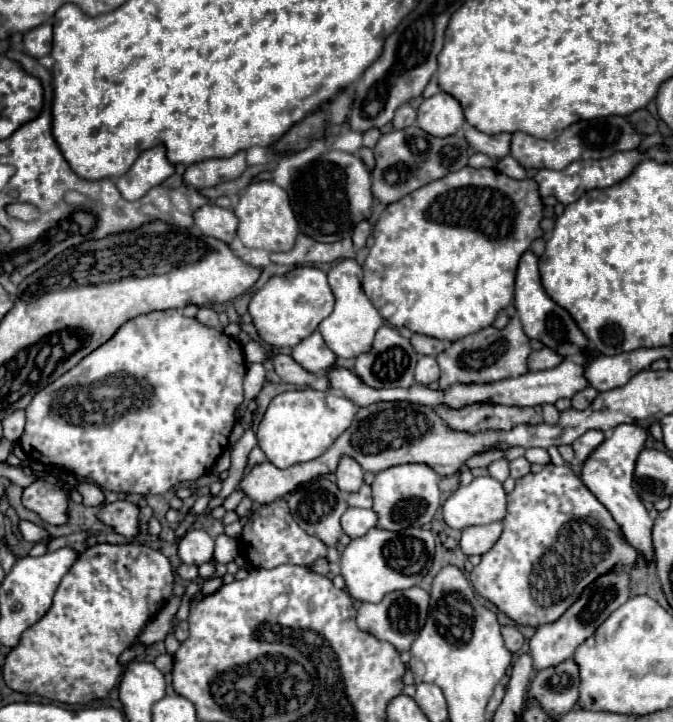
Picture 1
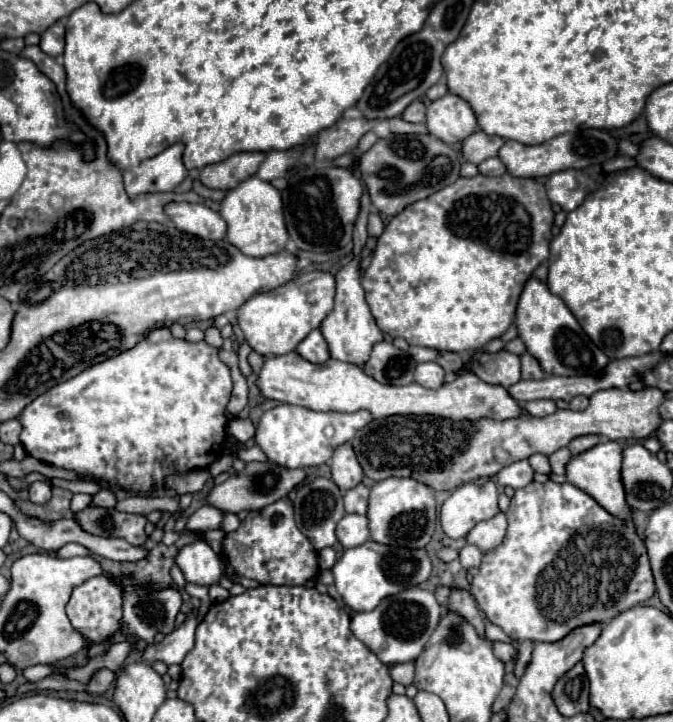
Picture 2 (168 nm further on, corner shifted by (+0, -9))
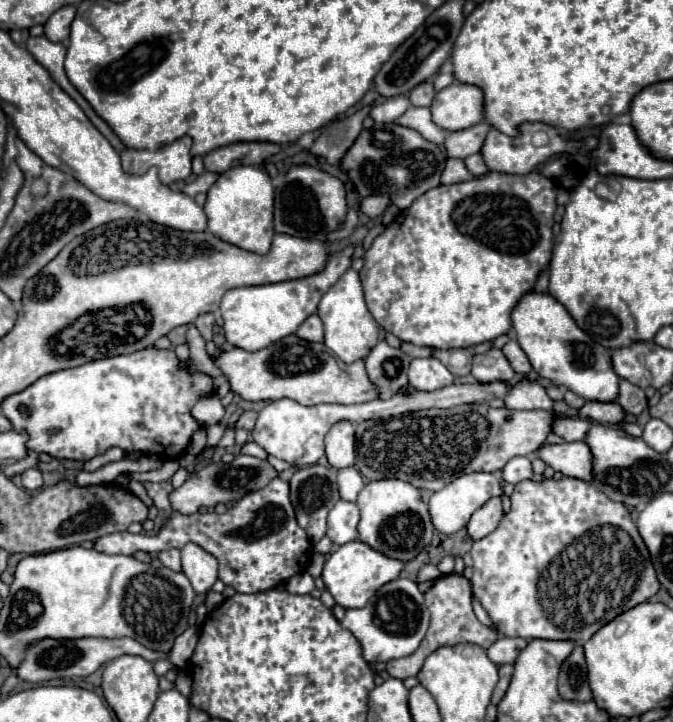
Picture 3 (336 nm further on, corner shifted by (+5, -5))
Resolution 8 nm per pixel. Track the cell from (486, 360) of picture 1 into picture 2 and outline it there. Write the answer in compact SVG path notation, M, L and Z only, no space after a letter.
M507 351L493 355L477 353L473 357L473 373L477 373L485 383L509 387L521 379L521 363L517 355Z

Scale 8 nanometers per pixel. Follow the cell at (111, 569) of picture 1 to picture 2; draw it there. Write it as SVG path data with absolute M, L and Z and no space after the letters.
M93 577L73 589L67 613L73 621L73 627L83 633L83 637L89 641L89 655L97 657L107 651L109 639L117 633L117 625L121 619L121 587L107 577Z

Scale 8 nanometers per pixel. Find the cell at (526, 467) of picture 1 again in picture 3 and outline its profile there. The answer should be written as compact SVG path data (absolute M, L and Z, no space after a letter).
M514 457L510 459L504 469L502 469L502 477L506 483L520 483L526 479L532 479L532 465L530 465L530 457Z

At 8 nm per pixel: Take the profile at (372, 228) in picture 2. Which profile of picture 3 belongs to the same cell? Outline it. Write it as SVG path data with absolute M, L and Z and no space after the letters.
M372 195L372 197L362 199L360 209L364 215L368 215L368 219L376 219L384 213L386 205L388 205L388 195Z

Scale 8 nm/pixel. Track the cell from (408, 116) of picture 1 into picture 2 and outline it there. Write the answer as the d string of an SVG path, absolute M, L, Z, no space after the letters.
M417 99L417 101L413 101L413 103L403 111L403 119L405 119L405 121L411 121L411 123L421 123L421 121L425 121L425 111L427 111L425 103L423 103L421 99Z

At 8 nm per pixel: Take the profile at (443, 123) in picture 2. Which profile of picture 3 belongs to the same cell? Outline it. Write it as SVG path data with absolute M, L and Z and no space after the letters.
M452 83L436 93L432 101L432 121L446 131L468 129L484 117L482 91L474 85Z

